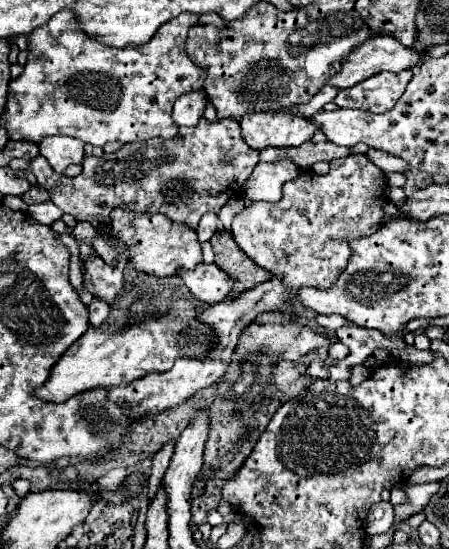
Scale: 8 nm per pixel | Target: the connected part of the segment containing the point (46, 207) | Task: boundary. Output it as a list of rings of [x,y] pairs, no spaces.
[[[47,200],[47,202],[43,202],[43,204],[29,206],[29,212],[31,212],[31,216],[33,216],[37,222],[47,224],[47,226],[63,216],[63,214],[61,214],[61,208],[57,208],[51,200]]]

